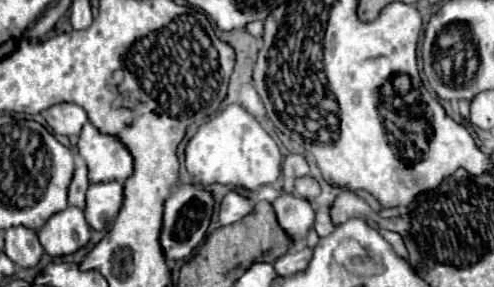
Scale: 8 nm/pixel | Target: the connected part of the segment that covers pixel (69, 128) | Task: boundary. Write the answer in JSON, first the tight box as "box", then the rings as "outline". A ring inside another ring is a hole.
{"box":[42,102,88,136],"outline":[[[68,102],[46,108],[42,116],[46,118],[48,126],[56,134],[64,134],[64,136],[78,136],[82,126],[88,122],[84,108],[80,108],[78,104],[68,104]]]}

